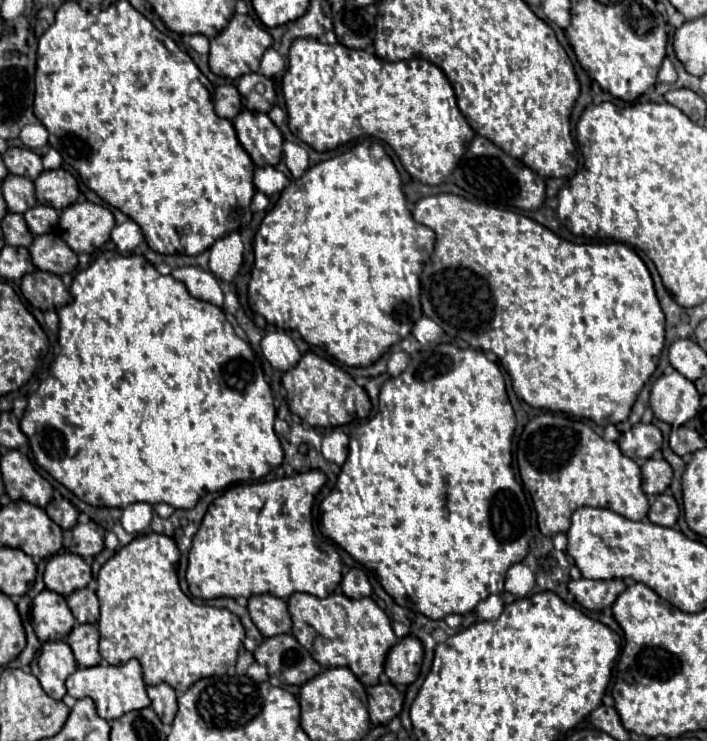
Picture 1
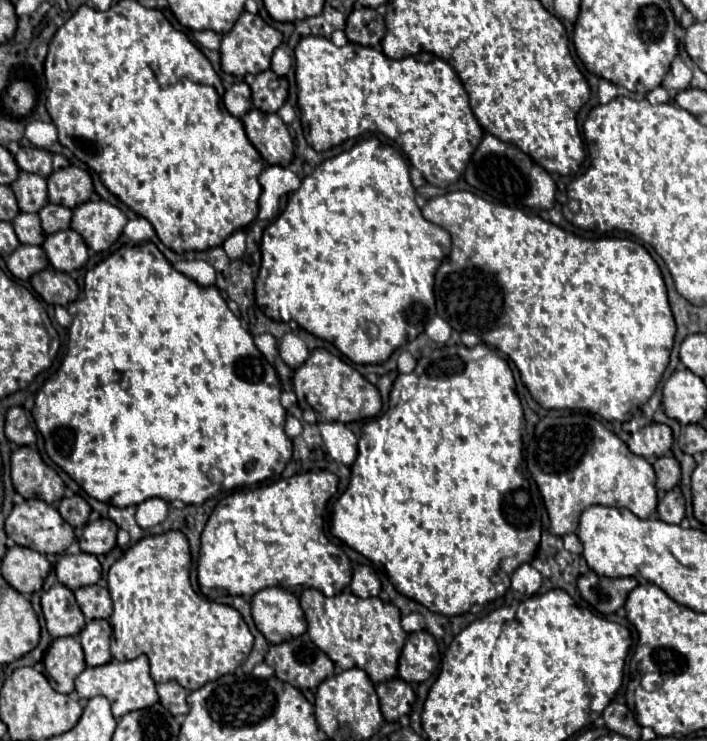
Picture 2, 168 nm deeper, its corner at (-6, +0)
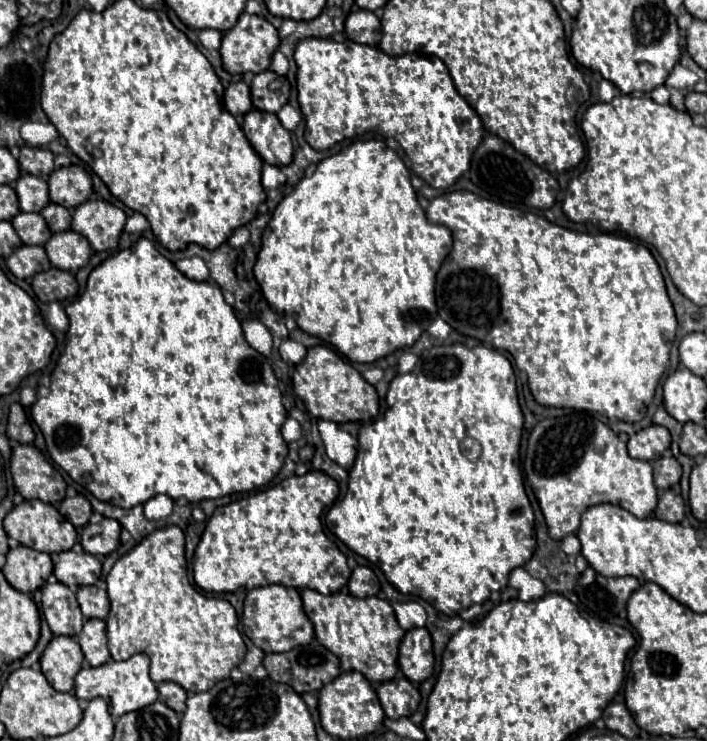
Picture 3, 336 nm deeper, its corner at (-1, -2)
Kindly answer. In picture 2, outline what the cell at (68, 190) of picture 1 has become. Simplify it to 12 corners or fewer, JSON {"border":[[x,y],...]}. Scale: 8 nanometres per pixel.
{"border":[[78,166],[48,176],[52,204],[76,208],[90,200],[92,178]]}

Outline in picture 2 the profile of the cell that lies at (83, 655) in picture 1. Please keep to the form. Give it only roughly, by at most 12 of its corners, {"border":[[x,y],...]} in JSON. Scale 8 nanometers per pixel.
{"border":[[90,620],[80,632],[88,666],[112,660],[108,620]]}

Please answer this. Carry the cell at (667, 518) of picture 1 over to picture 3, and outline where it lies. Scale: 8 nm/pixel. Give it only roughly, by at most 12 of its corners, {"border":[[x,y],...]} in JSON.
{"border":[[675,490],[659,496],[655,516],[681,522],[685,502]]}

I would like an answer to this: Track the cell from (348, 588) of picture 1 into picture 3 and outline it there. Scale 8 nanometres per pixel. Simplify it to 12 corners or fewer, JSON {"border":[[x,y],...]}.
{"border":[[357,566],[349,592],[357,598],[375,596],[379,580],[367,566]]}

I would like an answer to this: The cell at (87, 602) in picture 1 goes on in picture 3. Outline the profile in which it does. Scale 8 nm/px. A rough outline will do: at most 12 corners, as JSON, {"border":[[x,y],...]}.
{"border":[[81,586],[77,602],[87,620],[105,620],[109,598],[103,588]]}

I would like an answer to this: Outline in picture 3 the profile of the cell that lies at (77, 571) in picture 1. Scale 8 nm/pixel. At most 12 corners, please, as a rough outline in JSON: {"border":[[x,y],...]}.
{"border":[[87,552],[59,554],[53,574],[75,590],[99,580],[101,562]]}

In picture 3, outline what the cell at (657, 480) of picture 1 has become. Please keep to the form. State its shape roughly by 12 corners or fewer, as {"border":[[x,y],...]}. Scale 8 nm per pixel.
{"border":[[675,458],[651,460],[655,486],[679,484],[681,464]]}

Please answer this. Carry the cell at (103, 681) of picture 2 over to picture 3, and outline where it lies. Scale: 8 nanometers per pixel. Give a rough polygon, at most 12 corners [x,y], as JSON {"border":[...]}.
{"border":[[149,658],[83,666],[75,696],[119,718],[157,700]]}

